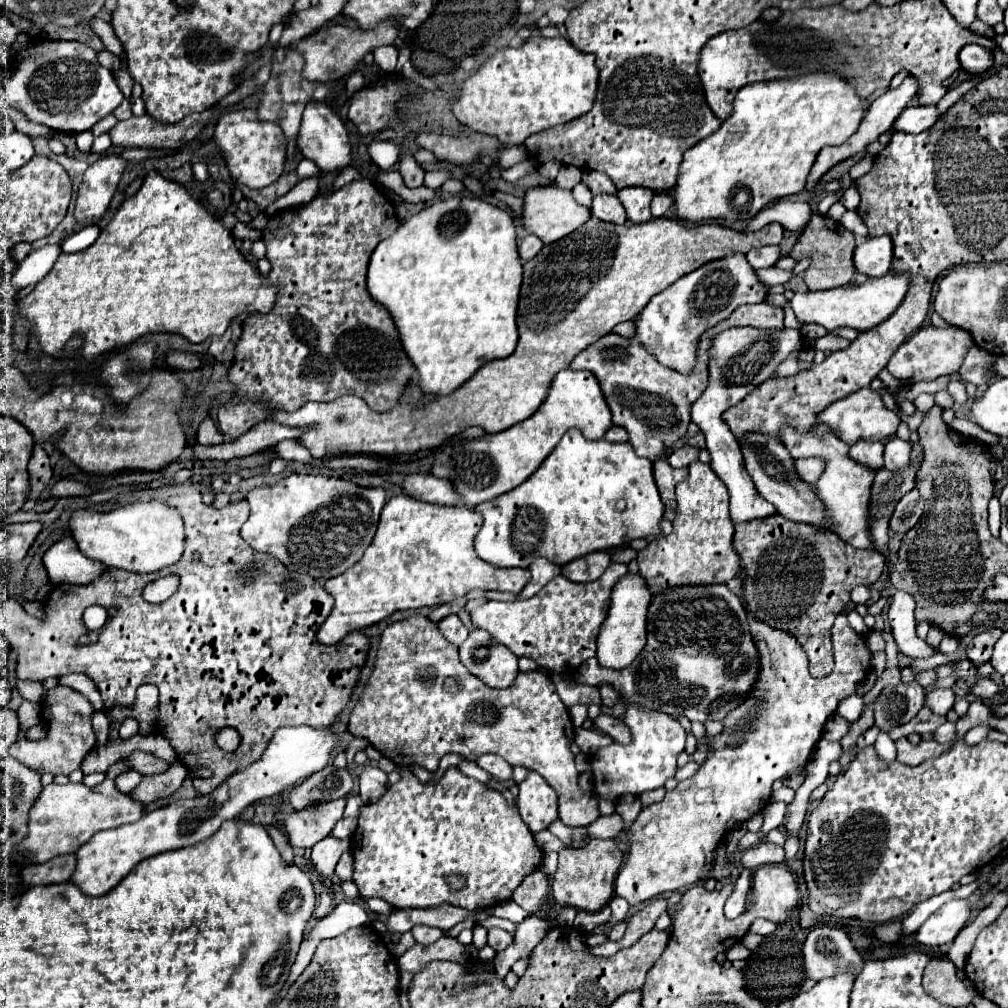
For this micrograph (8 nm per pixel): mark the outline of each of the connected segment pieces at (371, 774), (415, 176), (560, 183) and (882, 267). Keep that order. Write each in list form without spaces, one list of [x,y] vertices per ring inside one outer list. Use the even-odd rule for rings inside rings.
[[[365,767],[363,773],[359,775],[359,785],[361,785],[361,799],[365,803],[377,801],[387,790],[388,776],[379,767]]]
[[[411,153],[401,155],[397,167],[399,167],[399,173],[403,175],[403,181],[405,181],[407,187],[421,187],[421,185],[423,185],[425,171],[423,171],[423,167],[413,159]]]
[[[563,165],[559,169],[559,175],[555,179],[555,185],[557,187],[563,187],[563,189],[573,189],[579,181],[581,181],[581,169],[577,169],[573,165]]]
[[[867,237],[865,243],[855,247],[853,263],[855,269],[867,277],[883,277],[891,267],[891,257],[893,245],[889,237]]]

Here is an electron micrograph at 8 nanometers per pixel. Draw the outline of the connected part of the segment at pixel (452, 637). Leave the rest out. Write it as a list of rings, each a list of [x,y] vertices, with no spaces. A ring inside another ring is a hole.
[[[455,613],[447,615],[447,617],[441,619],[437,625],[439,625],[439,631],[445,635],[445,639],[451,641],[451,643],[457,645],[457,647],[459,647],[459,645],[467,639],[467,635],[469,635],[469,629],[461,623],[461,619],[459,619]]]

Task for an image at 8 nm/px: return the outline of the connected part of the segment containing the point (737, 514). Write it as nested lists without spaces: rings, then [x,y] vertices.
[[[733,327],[733,329],[725,329],[725,331],[721,331],[721,333],[713,339],[713,343],[711,343],[711,349],[709,349],[709,385],[707,385],[707,389],[701,393],[701,397],[691,405],[691,421],[693,421],[693,423],[697,423],[697,425],[699,425],[699,429],[703,431],[703,435],[705,435],[705,439],[707,439],[707,451],[709,451],[709,455],[711,455],[711,467],[713,467],[713,471],[717,473],[717,477],[719,477],[719,479],[727,485],[727,489],[729,489],[729,499],[731,499],[731,521],[733,521],[735,525],[739,525],[739,523],[749,523],[749,521],[755,521],[755,519],[771,517],[771,515],[775,515],[775,513],[777,513],[777,509],[773,507],[773,503],[765,501],[765,499],[757,493],[757,489],[755,489],[755,485],[753,485],[751,477],[749,477],[749,473],[745,471],[745,463],[743,463],[743,455],[741,455],[739,443],[737,443],[735,435],[729,431],[729,427],[725,425],[725,421],[721,419],[721,413],[723,413],[725,409],[729,409],[729,407],[737,405],[745,395],[749,395],[749,393],[751,393],[757,385],[761,385],[765,379],[773,377],[773,375],[775,375],[775,371],[777,371],[777,365],[781,365],[781,361],[785,361],[785,357],[789,357],[791,353],[799,351],[799,345],[801,345],[801,333],[799,333],[797,329],[777,329],[777,331],[775,331],[775,329],[751,329],[751,327]]]

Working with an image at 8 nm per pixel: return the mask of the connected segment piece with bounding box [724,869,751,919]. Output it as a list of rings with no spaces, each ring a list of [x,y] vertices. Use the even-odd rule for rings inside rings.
[[[745,869],[735,881],[733,893],[725,903],[724,914],[728,919],[735,919],[745,911],[749,887],[751,887],[751,871]]]

